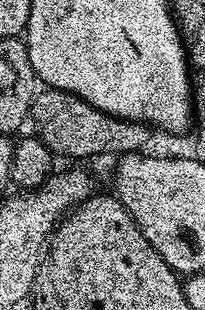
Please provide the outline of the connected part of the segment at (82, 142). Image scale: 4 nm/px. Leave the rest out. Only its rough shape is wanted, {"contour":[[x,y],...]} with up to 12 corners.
{"contour":[[47,87],[32,124],[55,157],[142,152],[151,129]]}

